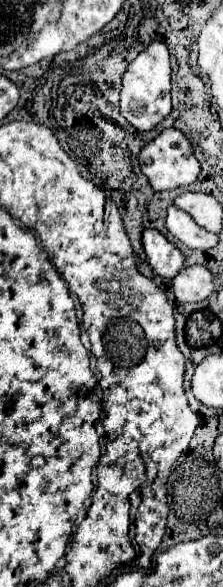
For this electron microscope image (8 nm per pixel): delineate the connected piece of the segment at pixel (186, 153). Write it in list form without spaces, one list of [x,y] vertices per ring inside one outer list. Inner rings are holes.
[[[174,127],[164,129],[156,139],[146,143],[138,155],[138,161],[140,161],[142,173],[148,177],[154,191],[166,191],[166,189],[190,185],[200,175],[200,163],[192,153],[192,145],[188,137],[180,129],[174,129]]]

